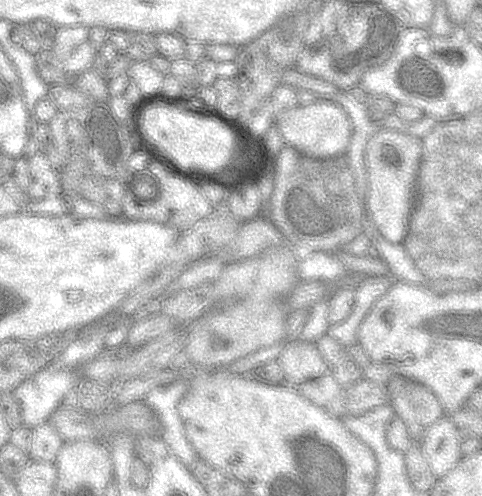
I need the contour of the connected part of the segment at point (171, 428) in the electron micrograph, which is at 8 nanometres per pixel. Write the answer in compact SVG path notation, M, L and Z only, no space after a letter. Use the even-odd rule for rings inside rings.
M177 380L149 391L142 399L157 415L162 430L161 439L180 462L191 471L191 465L198 458L187 438L178 411L178 405L189 390L188 380Z

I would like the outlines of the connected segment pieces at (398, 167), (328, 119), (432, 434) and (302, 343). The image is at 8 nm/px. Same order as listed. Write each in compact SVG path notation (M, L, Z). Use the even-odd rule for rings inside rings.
M381 130L368 141L365 162L369 177L369 208L375 228L389 242L403 243L415 207L416 182L423 139L398 130Z
M318 102L299 105L279 114L275 125L287 145L291 145L309 158L333 158L345 155L352 136L352 123L345 110L338 104Z
M446 414L426 430L420 447L437 478L452 470L462 458L458 428Z
M301 339L288 340L290 342L277 358L285 384L297 387L330 371L330 366L323 359L316 343Z

